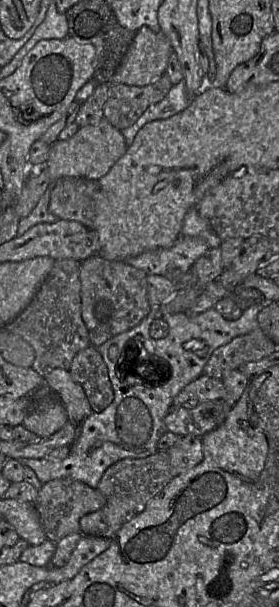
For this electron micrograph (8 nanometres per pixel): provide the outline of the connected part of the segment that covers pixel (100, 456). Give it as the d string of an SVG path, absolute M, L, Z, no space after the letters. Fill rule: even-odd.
M263 301L255 302L235 321L226 320L214 308L190 315L188 312L161 313L159 307L151 307L148 315L138 325L97 347L108 368L114 400L102 412L92 413L78 426L78 436L70 446L68 456L61 462L53 462L47 458L17 460L32 468L42 484L54 479L71 478L95 489L104 472L114 463L125 458L141 459L155 454L158 451L158 440L166 432L164 419L170 412L175 396L203 375L206 363L217 348L228 344L235 337L259 328L257 316L263 305ZM158 317L169 325L168 335L163 339L153 339L149 333L152 322ZM138 339L143 343L142 347L149 358L139 359L140 351L135 347L135 353L129 353L128 360L132 363L139 362L150 370L138 376L142 383L126 384L125 374L121 369L123 352ZM192 339L203 340L206 344L204 349L190 349L189 342Z

